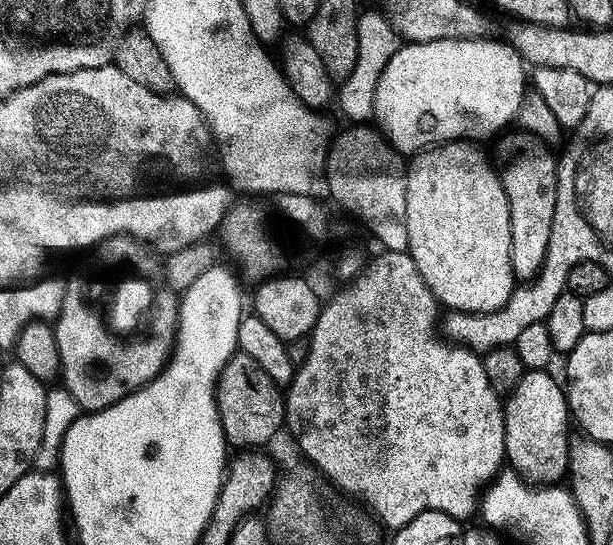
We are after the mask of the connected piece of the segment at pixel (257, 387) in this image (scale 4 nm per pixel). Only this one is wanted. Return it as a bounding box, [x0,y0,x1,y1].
[215,353,285,451]

